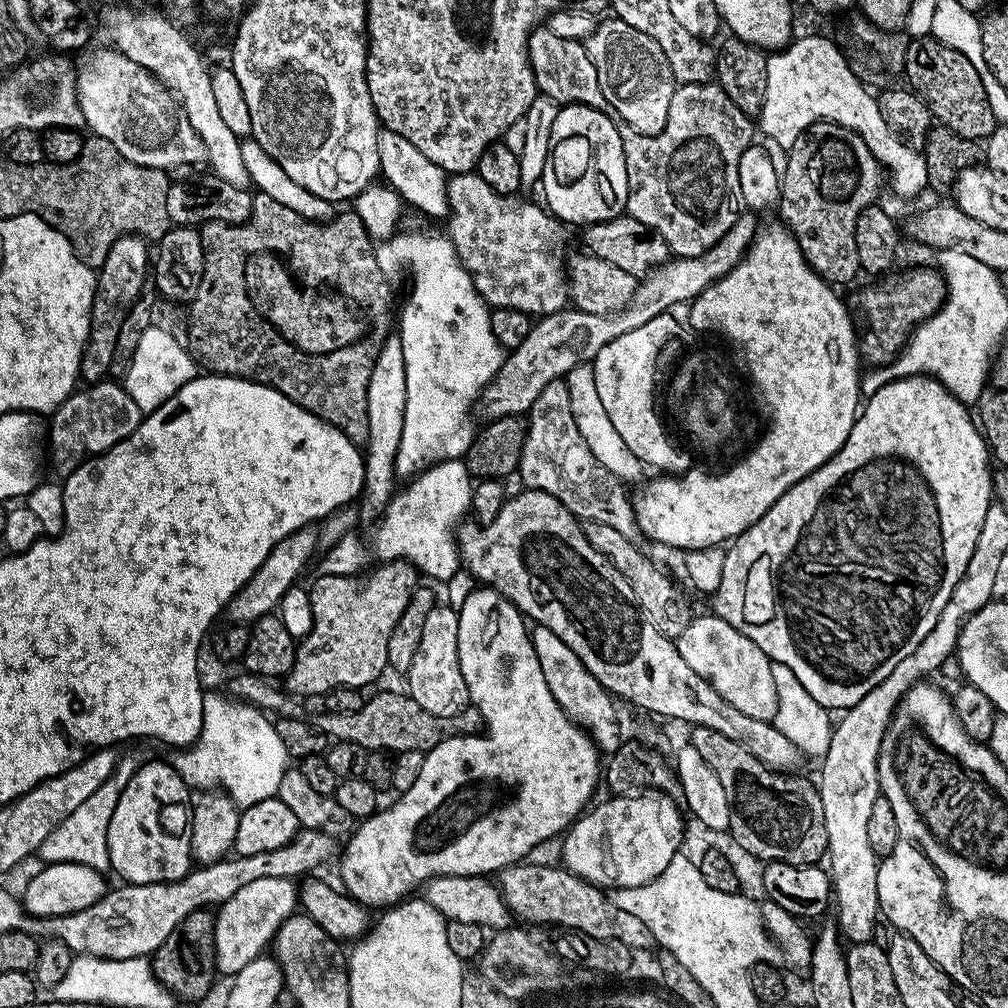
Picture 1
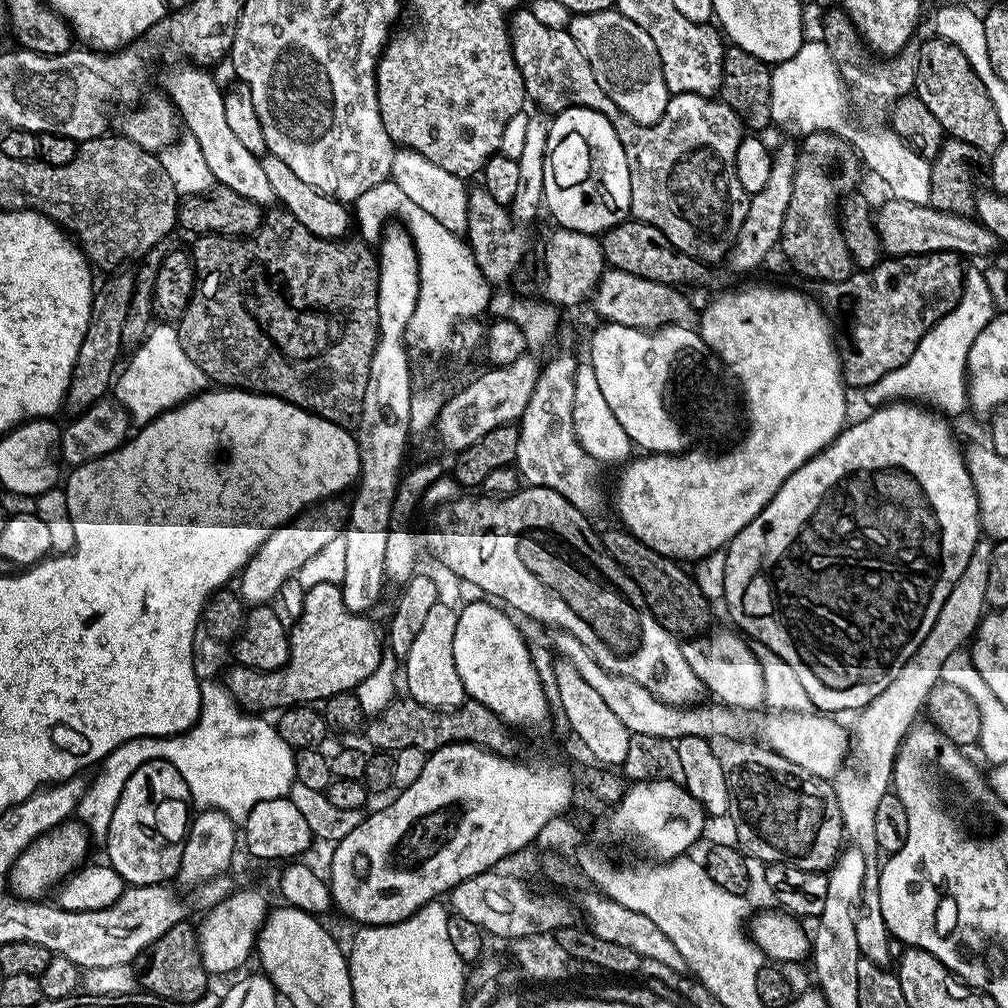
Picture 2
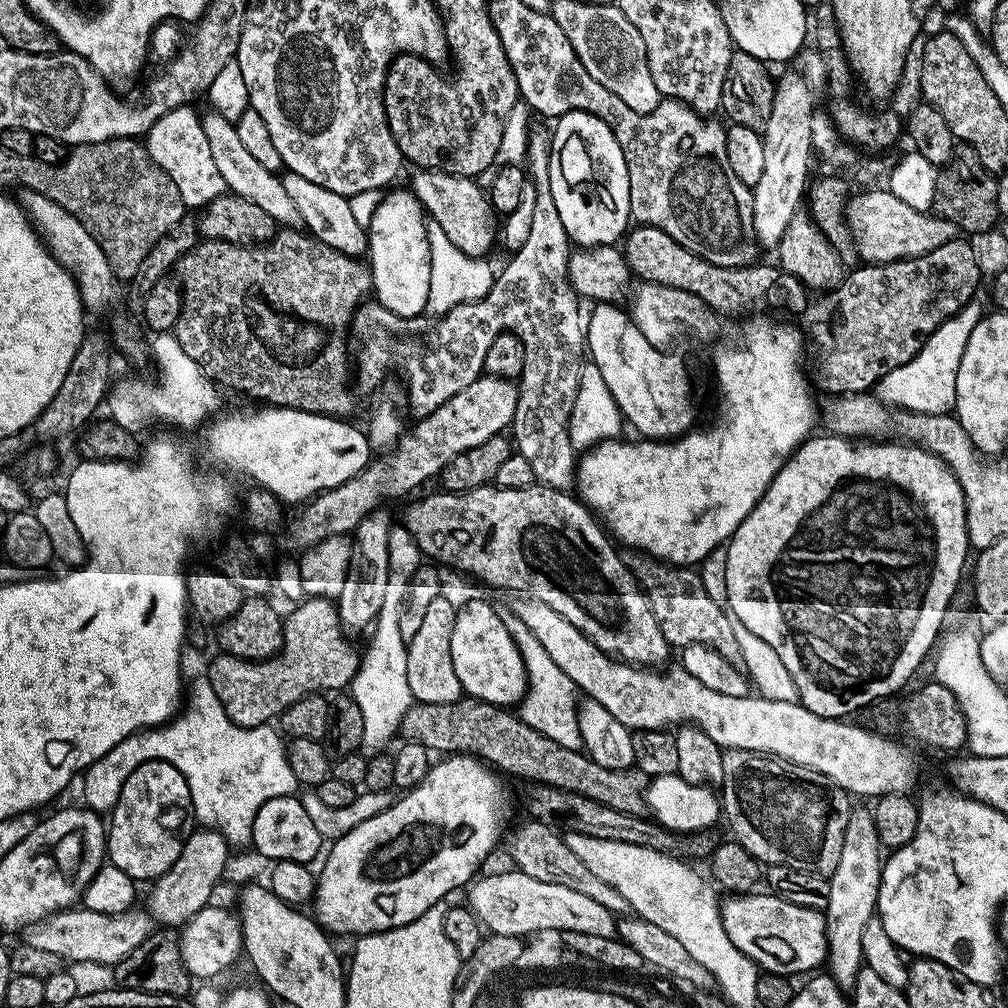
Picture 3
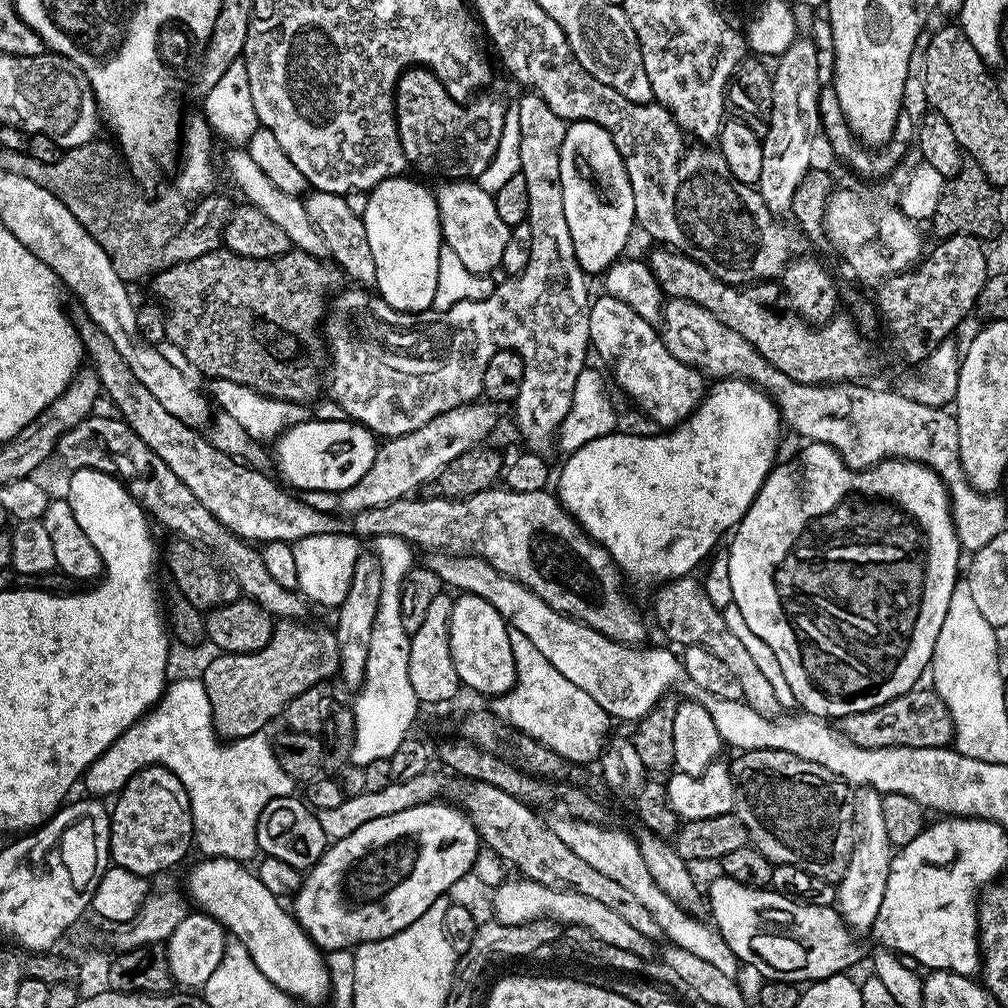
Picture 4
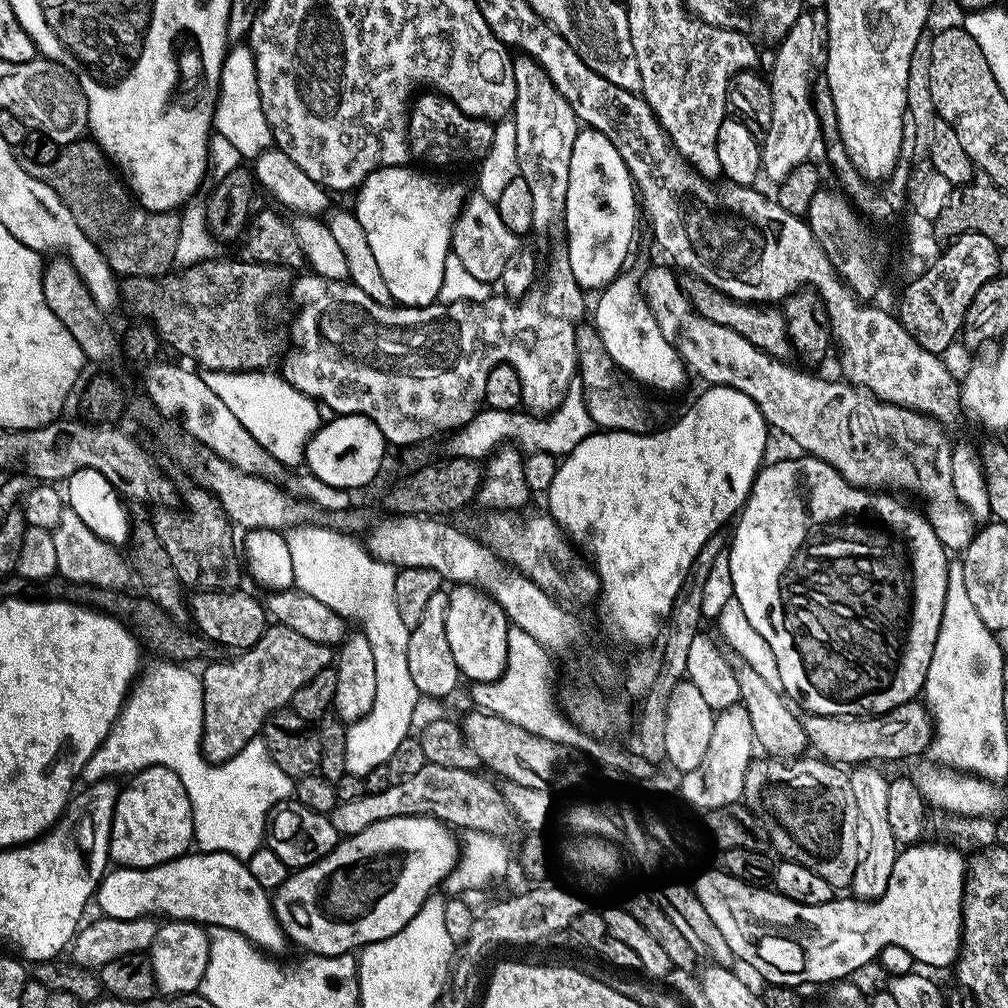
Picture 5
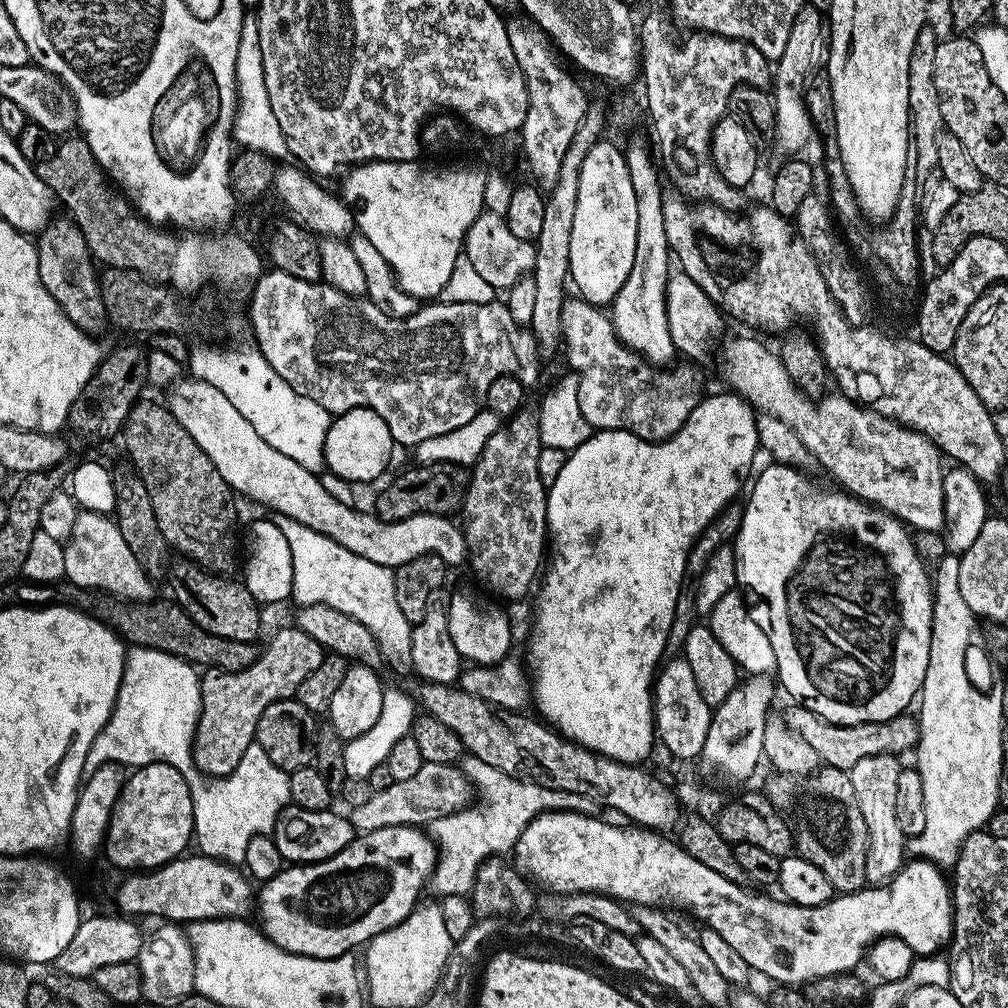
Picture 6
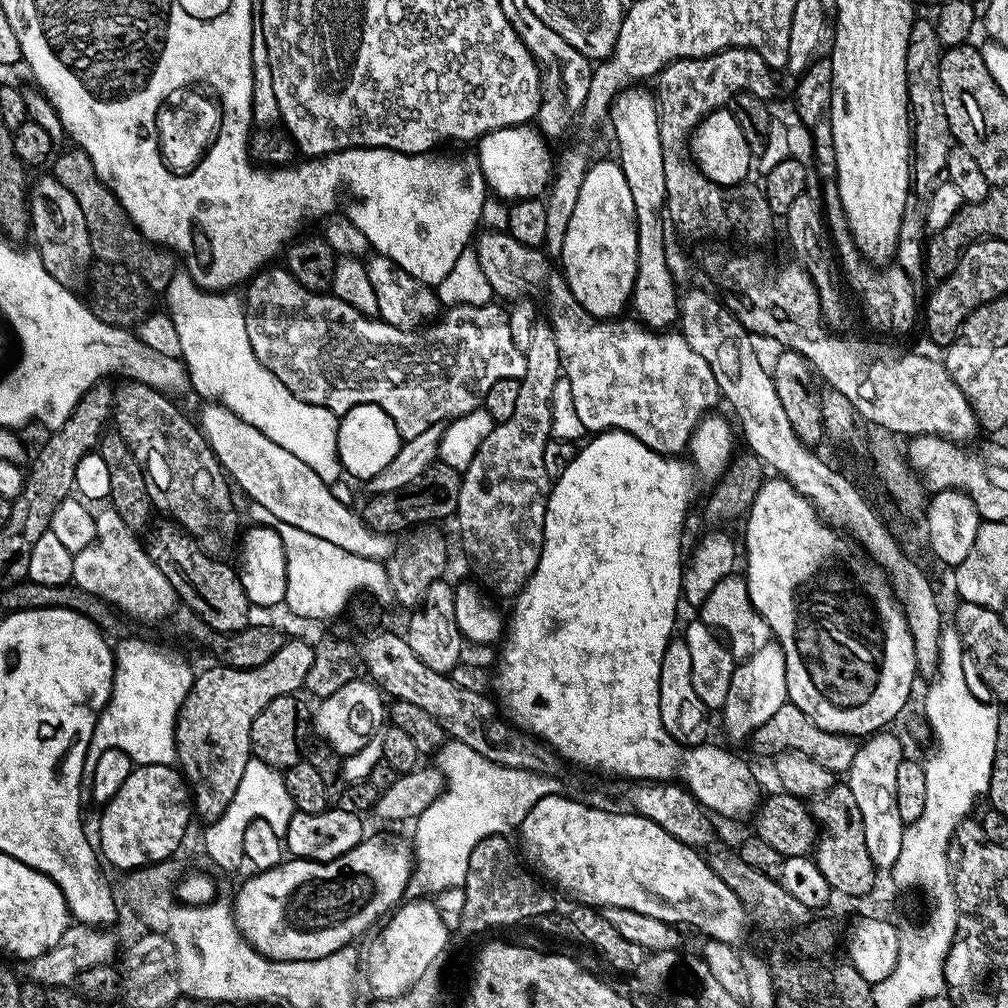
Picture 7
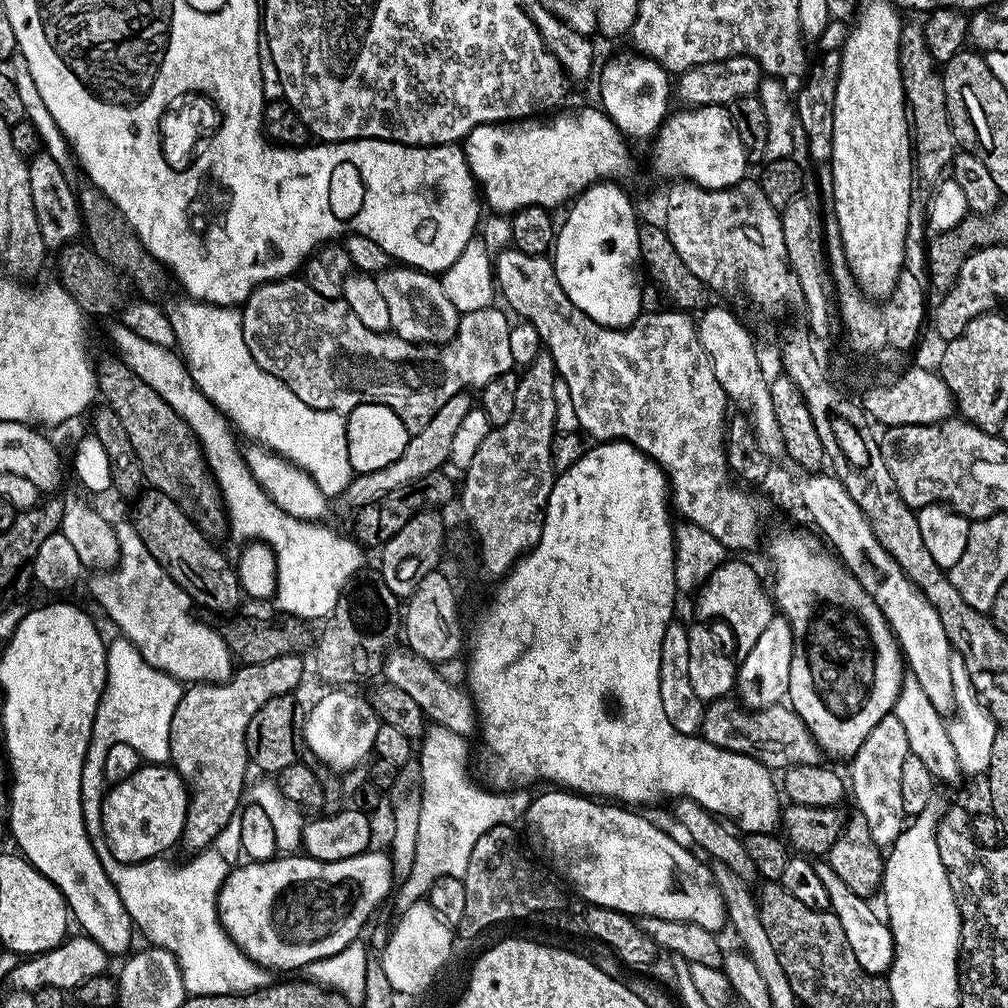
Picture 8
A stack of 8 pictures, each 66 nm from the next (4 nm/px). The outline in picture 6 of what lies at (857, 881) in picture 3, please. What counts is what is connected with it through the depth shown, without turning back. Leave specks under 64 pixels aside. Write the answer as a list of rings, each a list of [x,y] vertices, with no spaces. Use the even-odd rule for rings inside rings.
[[[874,754],[868,758],[862,758],[850,770],[854,782],[854,798],[858,798],[858,810],[862,810],[862,818],[866,822],[868,831],[868,849],[866,850],[866,876],[865,881],[872,886],[883,886],[900,871],[906,860],[906,837],[902,830],[898,830],[898,818],[896,817],[896,803],[898,802],[898,774],[902,767],[896,756],[890,754]]]

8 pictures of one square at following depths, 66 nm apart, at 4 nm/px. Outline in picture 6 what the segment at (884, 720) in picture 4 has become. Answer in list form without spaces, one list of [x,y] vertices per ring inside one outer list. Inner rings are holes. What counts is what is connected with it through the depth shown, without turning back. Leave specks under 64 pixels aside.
[[[793,703],[782,713],[785,724],[794,730],[794,734],[810,742],[814,750],[818,750],[821,765],[829,768],[843,768],[851,770],[862,758],[874,754],[890,754],[896,756],[907,750],[915,749],[920,739],[920,725],[917,717],[912,714],[901,714],[890,718],[886,722],[866,722],[865,724],[835,724],[822,719],[818,714],[806,710],[798,703]]]

